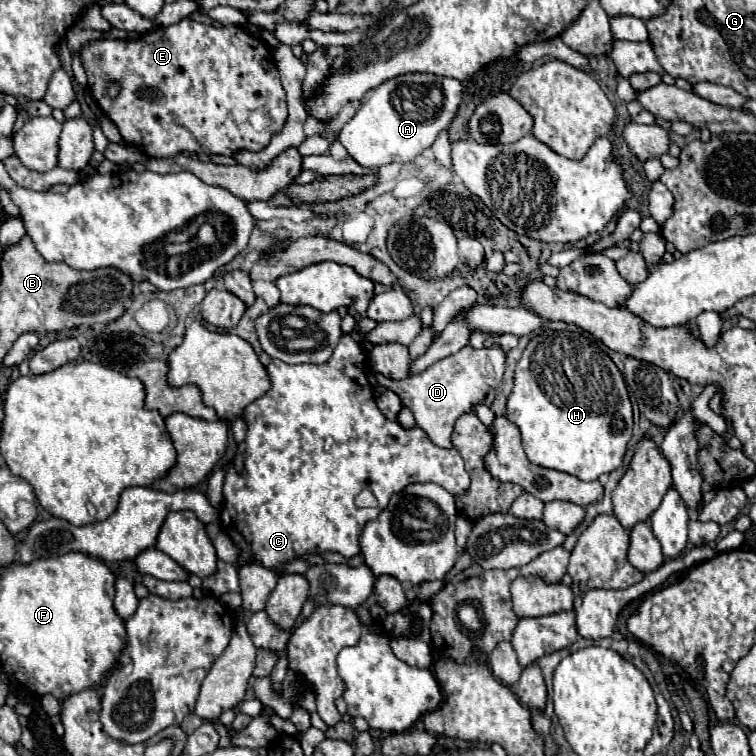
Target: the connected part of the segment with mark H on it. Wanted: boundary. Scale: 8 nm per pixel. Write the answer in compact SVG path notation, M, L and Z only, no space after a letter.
M544 330L528 342L516 364L506 418L520 430L524 452L532 464L560 470L580 480L598 480L600 474L620 468L632 438L632 404L620 370L596 340L568 330Z

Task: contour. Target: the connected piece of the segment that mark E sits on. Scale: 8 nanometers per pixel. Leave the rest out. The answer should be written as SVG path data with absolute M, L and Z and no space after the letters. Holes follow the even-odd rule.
M184 18L178 24L166 26L166 28L154 28L146 34L140 36L140 40L98 40L98 42L90 42L80 50L80 56L84 60L84 68L88 74L88 86L94 94L94 98L98 100L100 108L108 114L108 118L118 126L124 142L140 148L146 156L158 156L158 158L166 158L166 156L176 156L180 152L198 152L198 154L218 154L218 156L234 156L240 150L250 150L250 152L258 152L262 148L266 148L270 144L270 138L274 134L278 134L288 118L288 110L286 110L286 92L280 84L280 76L278 76L278 68L274 64L272 52L270 48L250 36L244 28L240 26L222 26L222 28L214 28L214 26L206 26L202 22ZM108 80L120 80L122 90L118 94L118 98L110 98L106 94L106 82ZM258 116L258 126L252 122L252 118Z

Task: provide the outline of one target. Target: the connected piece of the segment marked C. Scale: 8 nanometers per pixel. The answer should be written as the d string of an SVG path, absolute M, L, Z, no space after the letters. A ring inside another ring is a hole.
M344 334L332 354L332 358L320 366L314 366L314 364L286 364L286 362L280 362L280 360L272 360L268 366L266 366L268 374L270 374L270 382L272 382L272 388L258 400L254 400L250 406L244 408L242 412L242 420L246 422L248 430L246 430L246 462L244 462L244 472L242 474L236 474L236 470L230 466L228 468L228 474L226 474L226 482L224 482L224 490L222 490L222 496L224 496L224 506L222 506L222 528L224 532L232 538L232 542L242 550L242 556L240 556L240 562L236 566L244 566L248 562L254 562L256 564L262 564L274 572L278 572L280 566L284 566L286 562L292 562L296 560L298 556L304 556L304 554L320 554L320 552L338 552L342 554L344 558L352 558L352 556L358 556L360 554L360 534L362 534L362 528L366 526L368 520L374 520L378 518L378 514L388 506L388 500L392 494L404 490L408 484L424 484L424 482L434 482L438 486L444 486L450 494L458 496L458 494L464 494L470 486L470 476L468 472L464 470L464 460L460 456L460 452L456 448L438 448L436 444L432 444L432 440L424 434L424 430L420 430L420 426L412 426L412 428L402 428L396 420L388 420L376 406L376 400L374 400L374 392L370 388L370 382L368 382L368 374L370 374L370 362L368 362L368 356L364 354L362 350L362 344L356 342L350 334ZM362 490L370 490L376 498L378 498L378 506L374 510L358 510L356 508L356 496L362 492Z

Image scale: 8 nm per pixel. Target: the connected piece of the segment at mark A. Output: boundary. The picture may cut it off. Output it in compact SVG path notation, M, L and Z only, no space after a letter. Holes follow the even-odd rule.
M402 74L400 78L390 78L382 82L376 90L370 90L364 98L364 106L356 112L352 120L344 124L338 140L348 150L348 154L366 168L378 168L390 162L410 162L422 150L430 148L436 136L450 128L456 108L462 100L462 84L454 78L444 78L436 74ZM430 86L438 86L444 92L444 104L438 108L430 96Z

